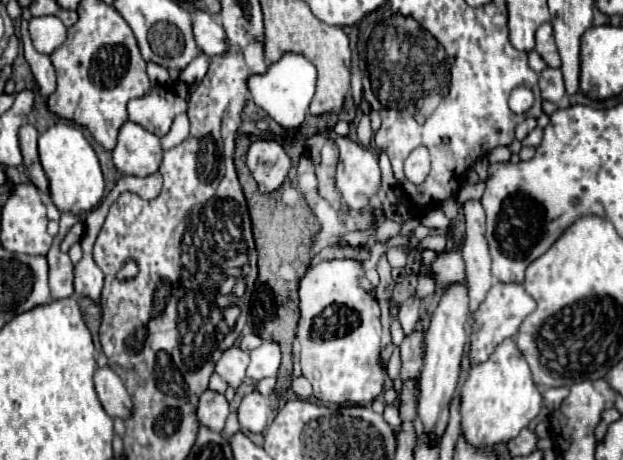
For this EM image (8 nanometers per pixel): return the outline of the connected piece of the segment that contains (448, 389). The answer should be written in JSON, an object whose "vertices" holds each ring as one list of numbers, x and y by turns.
{"vertices":[[465,282,447,286,441,294,437,310,431,316,431,324,425,336,425,366,419,378,419,406,417,414,423,424,423,434,429,438,441,438,449,422,449,402,457,390,457,378,461,372,463,346,467,342,465,318,469,318,469,288]]}

